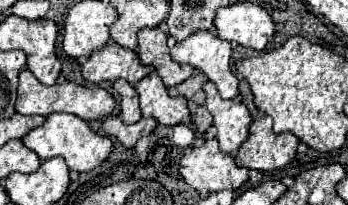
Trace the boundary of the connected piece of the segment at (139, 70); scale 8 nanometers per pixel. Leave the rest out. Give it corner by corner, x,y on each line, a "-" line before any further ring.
113,41
93,51
93,55
81,65
83,79
91,83
125,79
131,85
135,85
137,81
147,77
151,71
153,67
141,65
139,59
135,59
135,51
127,51

